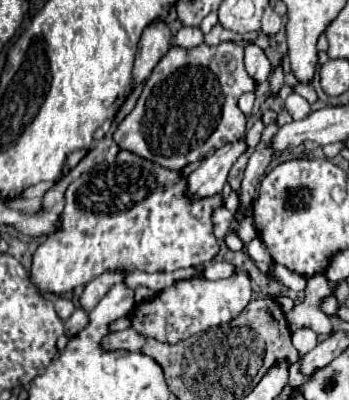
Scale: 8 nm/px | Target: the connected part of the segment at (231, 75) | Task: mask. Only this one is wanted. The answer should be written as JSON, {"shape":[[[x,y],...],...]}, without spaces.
{"shape":[[[227,41],[217,47],[207,47],[205,43],[201,43],[195,49],[171,47],[167,55],[157,63],[149,79],[143,83],[143,93],[135,109],[123,119],[123,123],[113,133],[115,143],[125,151],[137,153],[147,161],[153,161],[155,165],[181,171],[183,167],[195,161],[203,161],[221,145],[245,139],[247,117],[237,107],[237,99],[247,91],[255,91],[255,87],[257,85],[253,83],[253,79],[247,75],[243,67],[243,47],[237,43]]]}

